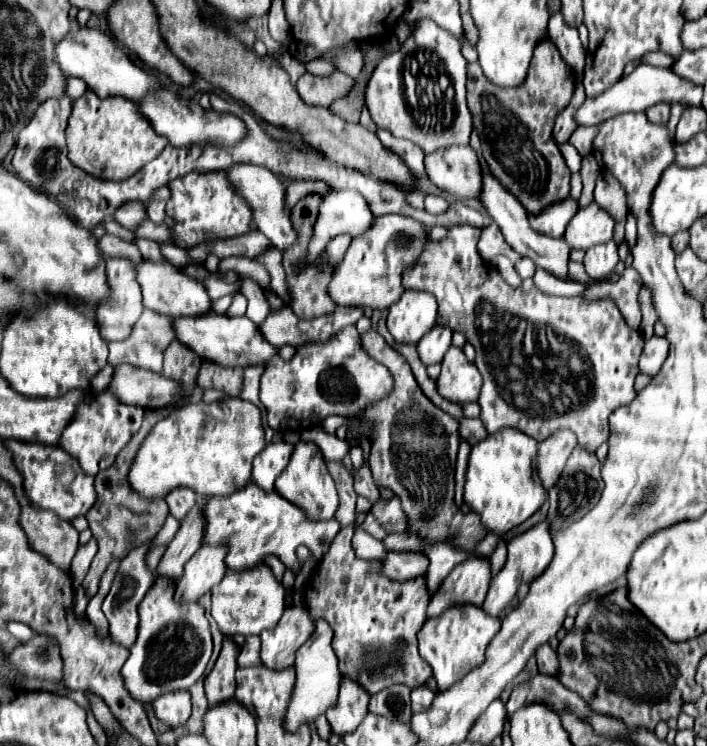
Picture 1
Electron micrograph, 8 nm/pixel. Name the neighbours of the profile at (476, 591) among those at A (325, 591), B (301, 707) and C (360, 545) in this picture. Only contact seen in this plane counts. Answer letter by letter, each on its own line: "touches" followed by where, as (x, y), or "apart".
A: touches (427, 607)
B: apart
C: apart

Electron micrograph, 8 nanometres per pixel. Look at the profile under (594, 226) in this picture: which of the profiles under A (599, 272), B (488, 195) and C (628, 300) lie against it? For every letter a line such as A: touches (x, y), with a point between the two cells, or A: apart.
A: touches (598, 244)
B: touches (566, 242)
C: apart

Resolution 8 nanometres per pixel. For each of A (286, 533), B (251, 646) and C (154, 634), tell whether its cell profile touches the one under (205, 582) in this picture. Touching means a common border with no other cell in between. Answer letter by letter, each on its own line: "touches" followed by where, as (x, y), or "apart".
A: touches (226, 553)
B: apart
C: touches (181, 601)

